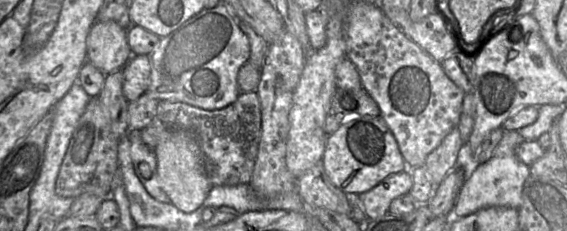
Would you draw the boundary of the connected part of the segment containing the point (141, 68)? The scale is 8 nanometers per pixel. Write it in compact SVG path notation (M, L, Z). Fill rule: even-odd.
M132 55L122 68L122 91L128 103L146 93L150 80L150 59L147 55Z

